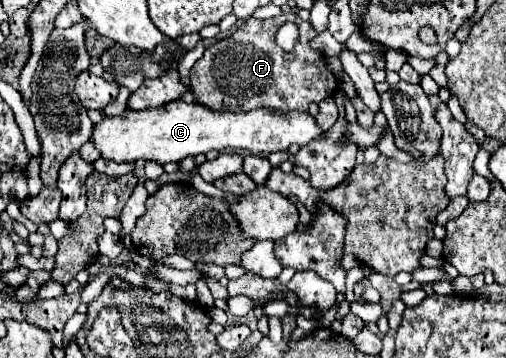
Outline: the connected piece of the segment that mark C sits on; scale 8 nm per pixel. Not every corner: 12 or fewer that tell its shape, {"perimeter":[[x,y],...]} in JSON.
{"perimeter":[[174,100],[94,124],[114,162],[270,152],[324,130],[308,112]]}

